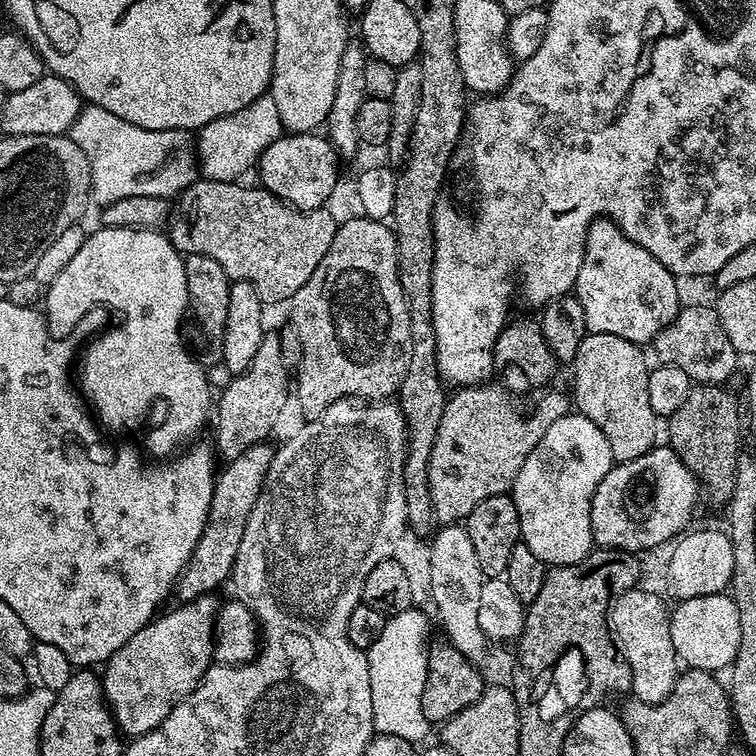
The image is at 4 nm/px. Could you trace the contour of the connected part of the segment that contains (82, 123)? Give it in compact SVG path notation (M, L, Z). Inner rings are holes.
M88 104L81 107L78 118L72 124L70 135L74 142L78 142L78 146L82 146L82 154L86 154L90 162L91 199L95 203L97 200L97 205L118 202L120 198L134 198L138 194L176 198L198 179L196 146L193 137L187 131L142 130L142 126L134 126L134 122L126 122L126 118L118 118L118 114L110 114L110 110L102 110L102 106Z

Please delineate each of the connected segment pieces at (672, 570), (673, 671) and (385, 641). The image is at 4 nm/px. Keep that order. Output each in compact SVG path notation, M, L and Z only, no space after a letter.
M706 528L687 531L677 539L677 546L672 554L666 572L665 595L679 602L698 596L723 593L730 585L734 570L733 542L727 531Z
M639 586L625 588L619 595L608 606L608 633L621 658L630 666L631 695L647 704L657 704L674 690L678 675L678 657L670 634L670 608L664 605L663 595L647 593Z
M413 606L404 612L391 613L382 630L382 638L366 650L376 732L413 742L419 742L430 731L422 714L422 690L428 673L428 616L418 608Z

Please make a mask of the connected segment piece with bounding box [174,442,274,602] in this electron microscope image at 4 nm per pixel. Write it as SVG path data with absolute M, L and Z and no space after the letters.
M265 442L250 446L246 454L238 454L238 458L227 461L219 469L214 498L210 498L210 514L206 518L202 538L198 540L198 546L194 546L184 573L176 581L174 592L177 597L180 595L181 601L207 596L215 593L219 584L229 583L234 558L238 558L238 542L242 542L242 530L246 530L250 510L254 510L254 502L258 502L258 494L270 470L270 462L274 455L273 445L270 445L271 443Z

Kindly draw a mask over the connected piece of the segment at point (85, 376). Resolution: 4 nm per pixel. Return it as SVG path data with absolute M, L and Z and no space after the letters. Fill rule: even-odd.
M103 226L97 229L97 232L89 231L85 235L78 254L74 254L74 259L63 268L62 274L47 285L42 296L44 321L53 336L68 338L73 335L71 332L79 329L84 315L94 308L107 308L124 315L120 328L114 329L105 340L93 339L84 357L81 360L79 357L78 388L97 421L112 432L128 432L138 427L147 418L152 403L161 400L165 404L164 417L160 424L153 426L148 436L148 448L156 455L153 457L168 458L199 437L196 435L203 430L207 420L209 423L214 408L214 388L212 392L208 385L209 373L195 355L191 356L184 349L184 340L180 337L180 323L184 320L184 312L186 316L190 308L184 256L160 230L151 232L141 228Z

